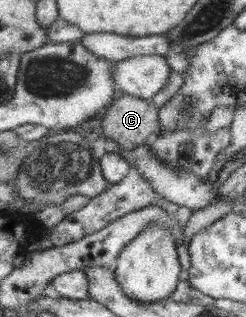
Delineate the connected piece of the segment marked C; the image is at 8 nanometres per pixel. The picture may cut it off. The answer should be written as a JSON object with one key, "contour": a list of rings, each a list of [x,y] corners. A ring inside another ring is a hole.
{"contour":[[[124,93],[106,108],[100,128],[121,149],[137,150],[151,133],[161,131],[160,109],[151,100]]]}

